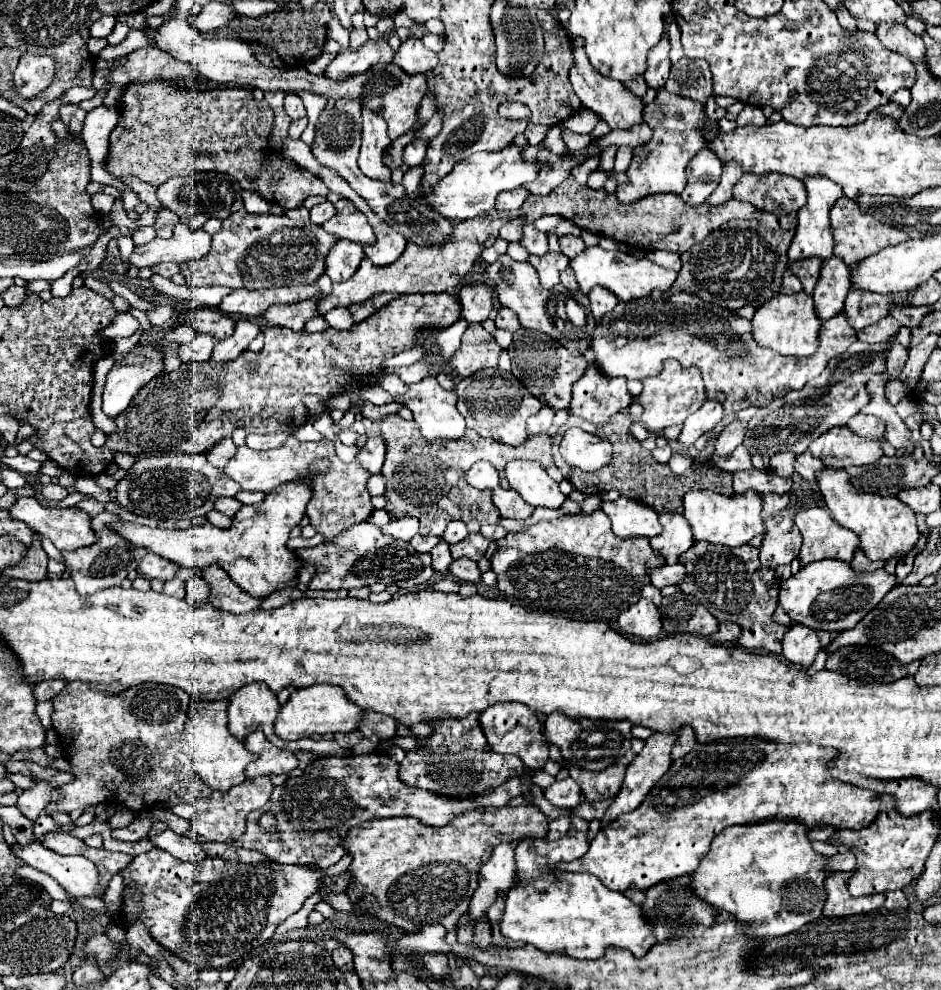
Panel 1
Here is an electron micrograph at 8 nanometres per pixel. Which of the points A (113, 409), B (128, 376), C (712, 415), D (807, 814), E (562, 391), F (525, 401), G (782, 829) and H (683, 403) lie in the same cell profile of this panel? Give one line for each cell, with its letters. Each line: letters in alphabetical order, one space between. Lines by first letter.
A B
C
D
E
F
G
H

